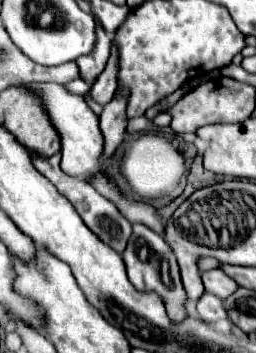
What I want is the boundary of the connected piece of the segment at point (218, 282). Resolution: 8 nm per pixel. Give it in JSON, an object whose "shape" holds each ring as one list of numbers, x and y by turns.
{"shape":[[220,270,204,272,204,274,202,274,202,282,204,282,206,292,216,294,216,296,222,298,222,300,228,298,230,294,234,294,234,292,238,290,238,284,236,284,230,276,226,276,224,272,220,272]]}

